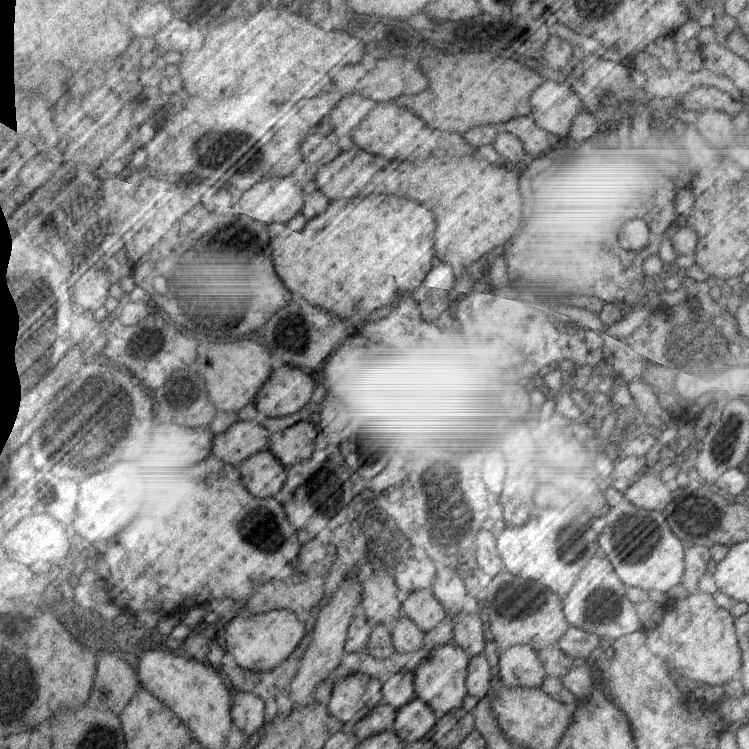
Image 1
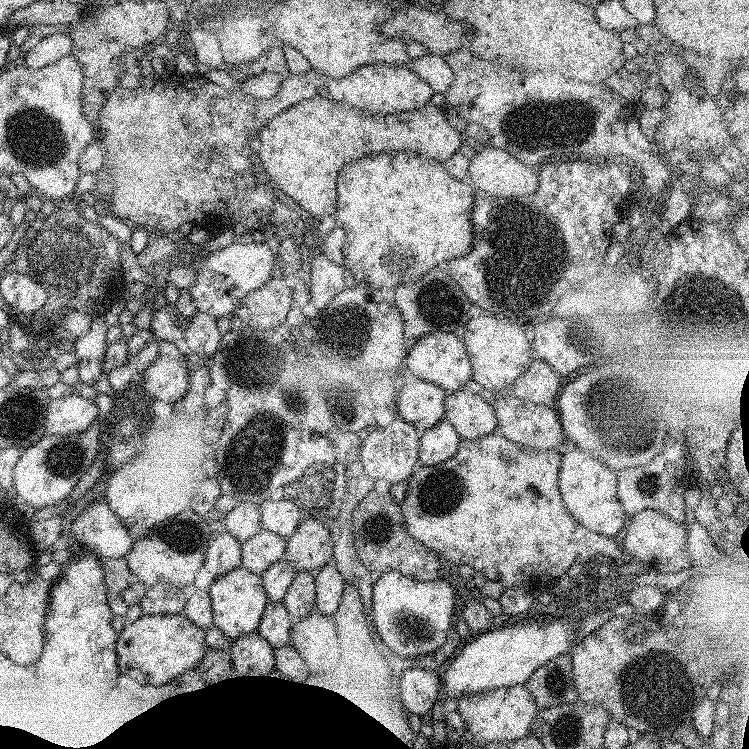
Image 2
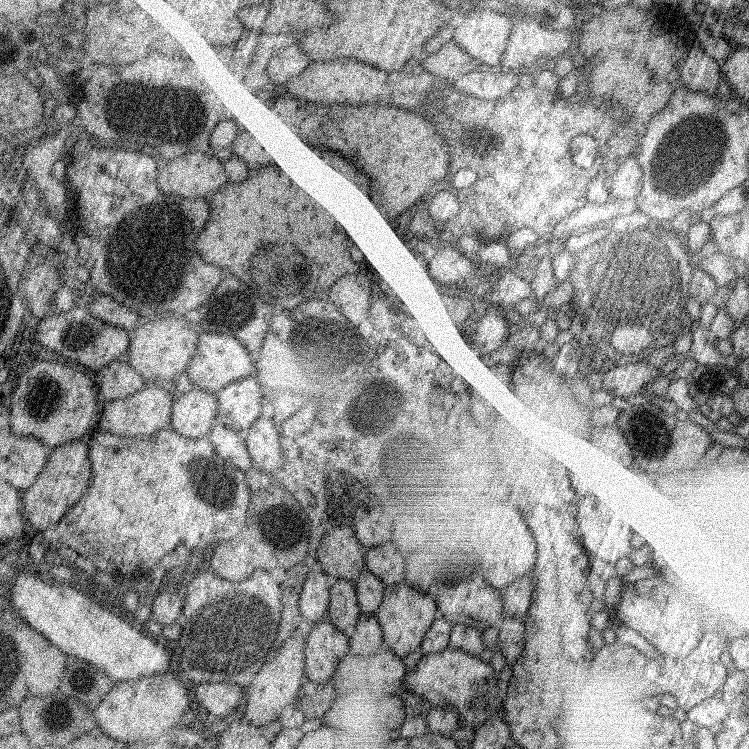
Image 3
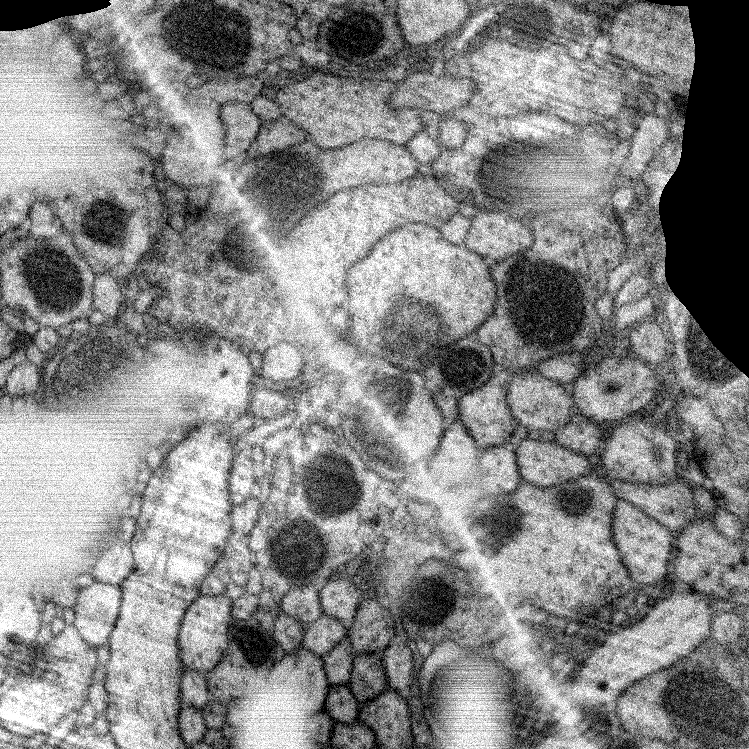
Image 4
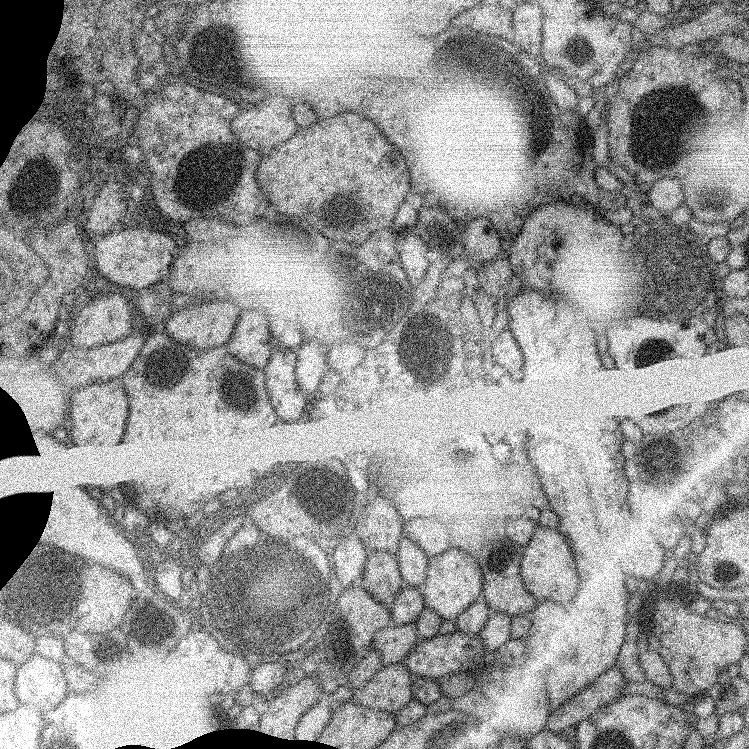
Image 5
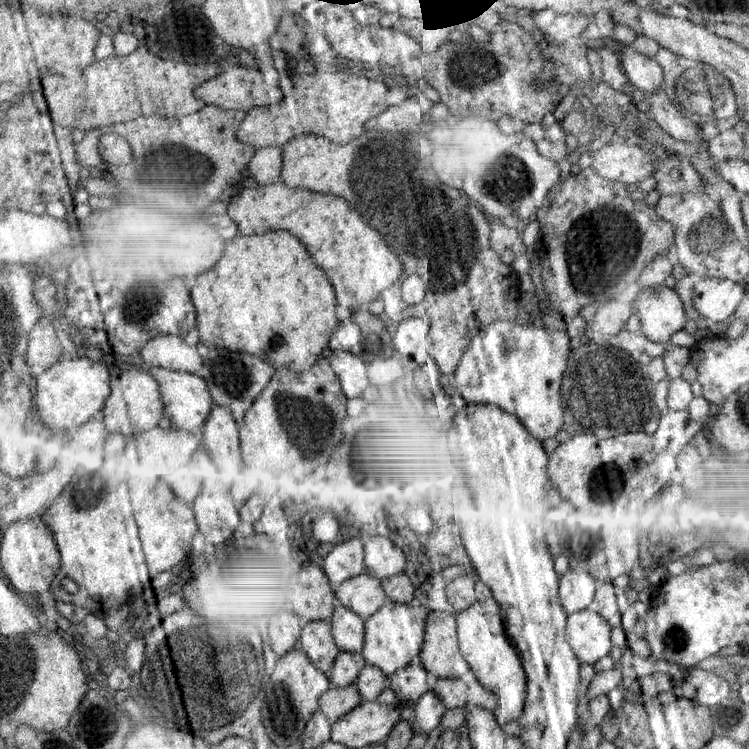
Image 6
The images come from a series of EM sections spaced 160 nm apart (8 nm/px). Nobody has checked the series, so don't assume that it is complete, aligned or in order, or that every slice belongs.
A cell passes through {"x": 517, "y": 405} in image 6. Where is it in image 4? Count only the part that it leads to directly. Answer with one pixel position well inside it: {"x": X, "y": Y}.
{"x": 214, "y": 384}

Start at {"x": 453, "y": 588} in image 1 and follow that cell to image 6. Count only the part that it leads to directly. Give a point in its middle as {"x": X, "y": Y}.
{"x": 382, "y": 558}

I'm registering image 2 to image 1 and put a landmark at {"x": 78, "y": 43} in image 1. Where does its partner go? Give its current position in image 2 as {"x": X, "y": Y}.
{"x": 713, "y": 38}

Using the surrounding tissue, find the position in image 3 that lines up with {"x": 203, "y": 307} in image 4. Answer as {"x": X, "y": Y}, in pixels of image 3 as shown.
{"x": 526, "y": 202}

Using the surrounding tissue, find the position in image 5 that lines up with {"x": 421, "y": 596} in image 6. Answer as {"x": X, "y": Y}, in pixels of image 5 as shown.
{"x": 490, "y": 532}

